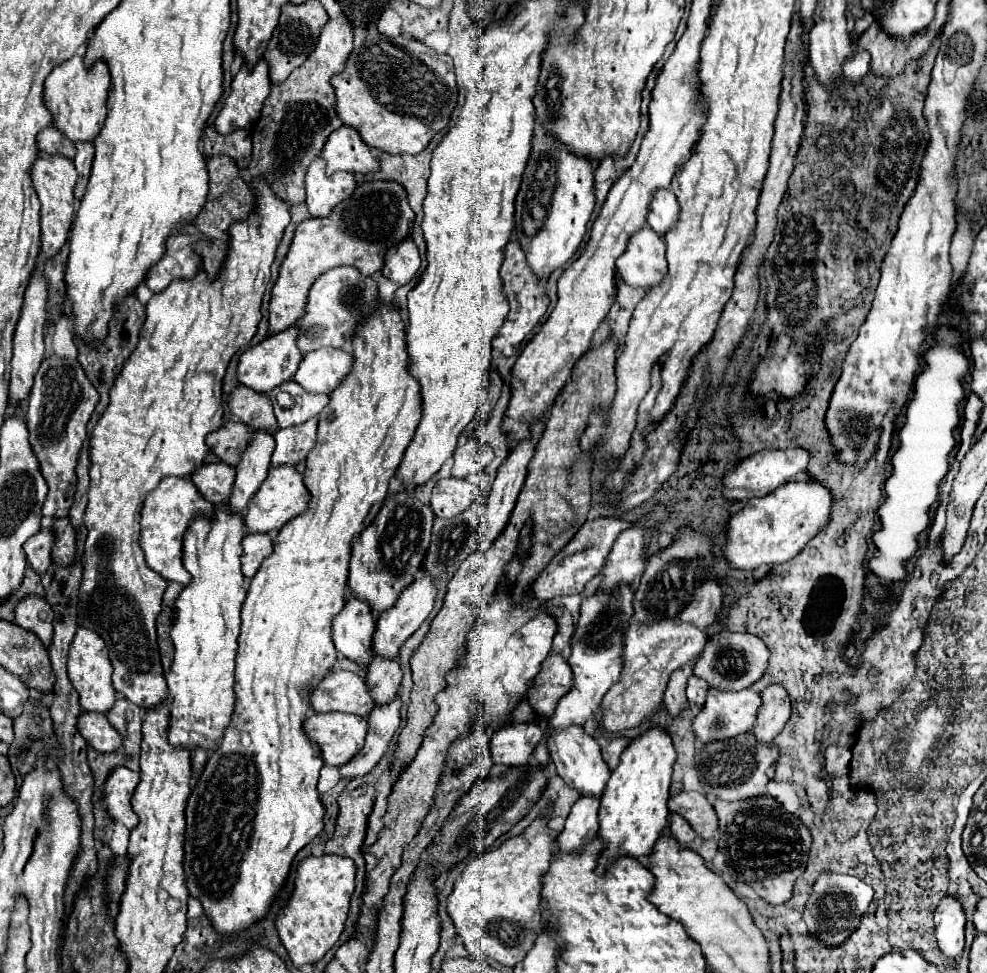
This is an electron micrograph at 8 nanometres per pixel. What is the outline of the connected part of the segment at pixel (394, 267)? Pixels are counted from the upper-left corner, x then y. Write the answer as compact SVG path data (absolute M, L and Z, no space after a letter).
M407 237L387 251L381 273L383 277L395 281L397 285L405 285L417 273L419 265L421 265L421 259L419 259L417 245L413 243L411 237Z

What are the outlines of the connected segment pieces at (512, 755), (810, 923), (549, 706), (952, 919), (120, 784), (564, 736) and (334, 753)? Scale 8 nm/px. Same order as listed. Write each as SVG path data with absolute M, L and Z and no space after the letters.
M509 723L501 727L491 737L493 763L503 763L507 767L525 765L541 737L543 731L535 723Z
M819 875L819 879L813 885L813 895L809 897L809 903L803 911L803 919L807 923L807 931L817 935L825 945L839 945L843 943L859 925L861 913L865 913L867 905L871 903L873 889L849 875Z
M549 655L543 663L541 673L533 681L529 691L529 705L535 713L551 717L559 699L573 687L573 673L561 655Z
M945 895L935 909L935 937L947 957L959 957L965 947L965 911L955 895Z
M119 765L113 769L113 773L105 781L103 801L107 805L107 813L123 823L127 829L133 829L137 825L137 815L131 809L131 797L139 783L139 773Z
M569 727L567 731L553 731L549 739L549 751L551 751L551 761L557 767L557 773L563 777L563 781L569 787L577 789L581 795L589 795L597 799L603 795L611 771L601 757L599 743L591 735L587 735L581 727Z
M311 713L303 729L321 747L325 765L341 767L361 751L369 723L349 713Z

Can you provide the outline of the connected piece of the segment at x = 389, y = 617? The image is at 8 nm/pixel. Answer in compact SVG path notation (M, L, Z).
M423 575L419 577L413 585L409 585L401 597L397 599L397 603L387 609L385 613L379 615L377 619L377 631L373 635L373 651L375 655L385 655L385 657L397 657L399 647L403 645L403 641L417 631L417 627L429 617L433 605L435 605L435 597L437 597L437 585L433 583L431 575Z

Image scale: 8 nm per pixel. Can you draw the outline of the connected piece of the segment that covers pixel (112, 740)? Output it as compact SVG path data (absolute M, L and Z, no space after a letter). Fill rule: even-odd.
M101 713L79 715L77 727L79 727L79 733L87 739L87 743L99 753L117 751L123 747L123 735Z

